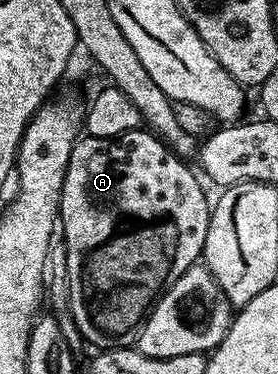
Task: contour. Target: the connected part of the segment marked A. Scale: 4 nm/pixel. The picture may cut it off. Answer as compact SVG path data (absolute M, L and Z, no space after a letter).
M145 128L120 134L117 138L90 138L85 136L73 145L71 160L61 189L59 230L60 233L65 233L63 241L66 248L67 276L70 284L69 311L84 341L89 346L97 346L93 348L98 351L114 350L120 346L133 346L147 324L150 310L164 296L166 290L179 280L181 274L187 272L202 257L207 228L209 227L211 202L210 199L205 199L205 190L201 187L202 179L200 177L197 179L181 162L184 161L174 154L172 149L158 135Z

